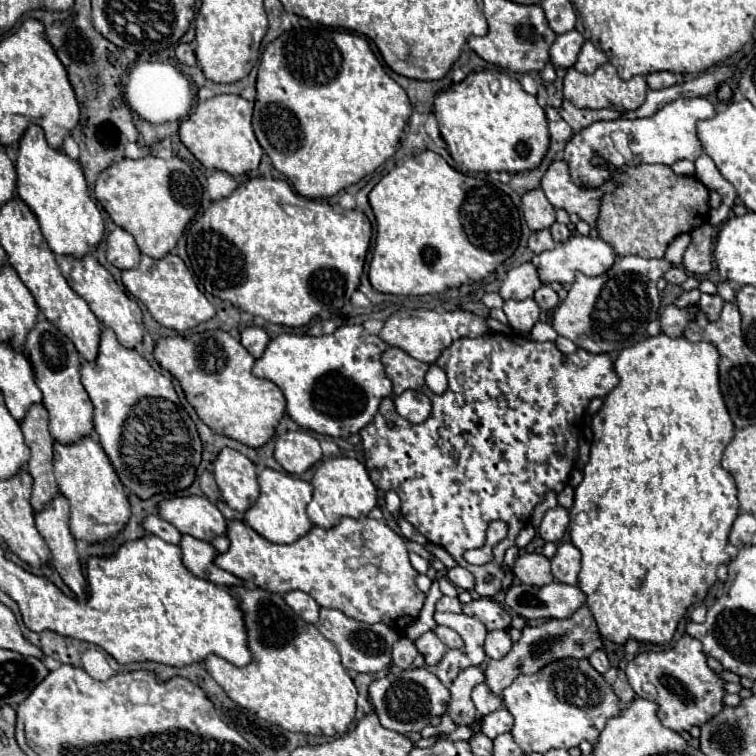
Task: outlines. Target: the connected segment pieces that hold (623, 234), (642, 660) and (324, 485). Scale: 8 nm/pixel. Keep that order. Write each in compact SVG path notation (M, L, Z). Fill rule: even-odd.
M640 163L622 169L608 165L608 169L610 179L616 181L616 189L602 195L596 231L618 255L664 257L672 239L690 233L708 221L708 189L698 179L676 175L668 165Z
M682 635L670 649L636 655L626 665L626 677L638 697L656 701L660 705L658 717L662 725L676 733L688 731L692 725L706 723L710 717L714 717L714 713L718 713L718 709L724 707L724 681L706 665L702 645L694 637Z
M334 457L322 461L312 477L312 486L313 498L306 511L313 525L322 528L334 527L342 517L352 517L352 519L368 517L368 513L376 507L376 487L368 477L366 467L350 457Z

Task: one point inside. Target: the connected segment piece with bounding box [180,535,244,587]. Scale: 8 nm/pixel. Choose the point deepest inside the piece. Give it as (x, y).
(199, 555)

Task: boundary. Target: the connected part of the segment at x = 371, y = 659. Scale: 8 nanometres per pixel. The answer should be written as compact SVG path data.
M320 609L320 621L318 621L318 631L336 645L336 649L342 655L342 665L348 671L358 671L358 673L380 673L390 667L392 663L392 645L400 639L394 629L390 629L384 623L360 623L350 617L346 617L338 609Z

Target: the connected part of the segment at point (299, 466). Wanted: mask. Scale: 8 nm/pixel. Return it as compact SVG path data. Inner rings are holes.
M300 428L276 439L274 457L288 473L300 475L322 459L322 449L312 432Z

